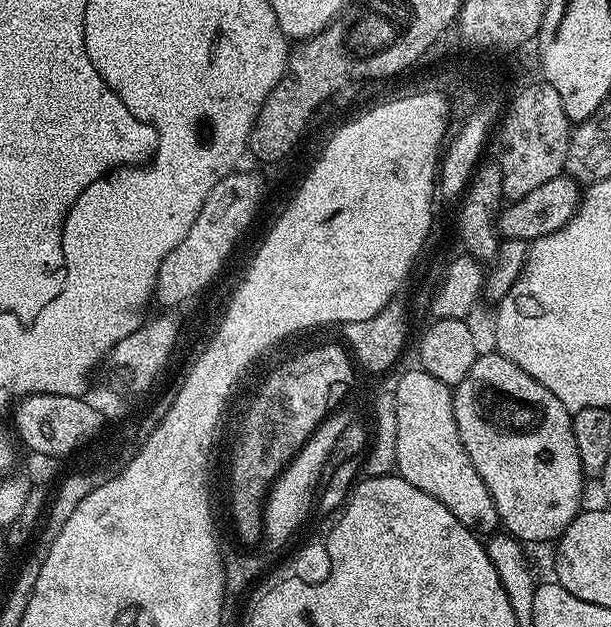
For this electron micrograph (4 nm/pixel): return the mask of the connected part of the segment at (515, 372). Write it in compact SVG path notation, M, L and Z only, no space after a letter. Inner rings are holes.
M495 352L479 355L476 363L470 368L470 372L466 372L464 379L454 387L454 416L458 424L460 439L466 448L466 456L470 456L470 464L474 464L474 468L478 468L478 476L482 476L482 480L494 500L496 511L500 517L500 526L513 538L519 538L525 544L531 544L531 542L552 544L560 539L582 509L580 497L584 494L584 482L586 483L582 460L578 460L578 444L574 444L572 414L564 407L562 400L558 400L558 396L554 396L554 392L550 392L542 384L538 384L538 380L534 380L534 376L522 372L522 368L518 368L518 364L514 364L505 354Z

